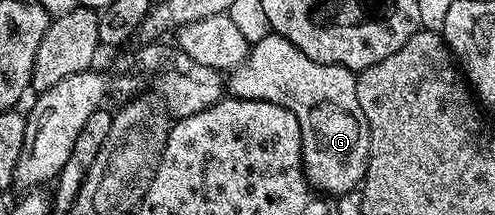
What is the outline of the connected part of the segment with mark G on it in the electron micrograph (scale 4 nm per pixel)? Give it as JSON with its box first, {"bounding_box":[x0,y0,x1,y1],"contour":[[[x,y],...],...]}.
{"bounding_box":[261,44,372,197],"contour":[[[292,44],[292,55],[300,59],[300,67],[280,67],[280,75],[272,75],[272,71],[268,71],[268,95],[264,95],[261,100],[282,105],[294,113],[300,126],[304,178],[307,179],[309,187],[328,197],[344,195],[352,190],[355,192],[364,182],[368,155],[372,152],[370,125],[366,121],[366,113],[362,113],[362,105],[358,105],[357,74],[349,71],[346,76],[338,75],[334,65],[326,65],[306,57],[306,53],[298,49],[298,45]]]}

